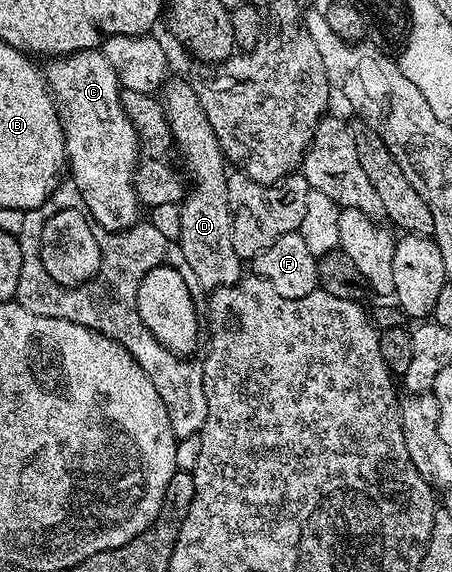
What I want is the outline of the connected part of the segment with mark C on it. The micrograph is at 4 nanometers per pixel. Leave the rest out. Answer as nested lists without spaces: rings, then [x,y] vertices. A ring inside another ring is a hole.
[[[100,49],[92,51],[77,51],[71,55],[59,55],[51,58],[47,67],[44,67],[44,74],[46,77],[46,85],[50,88],[51,95],[57,100],[59,112],[62,117],[62,131],[64,133],[64,141],[66,142],[66,162],[68,164],[68,175],[72,178],[73,187],[80,193],[80,197],[84,201],[86,210],[90,218],[96,220],[104,229],[109,231],[126,231],[133,227],[135,223],[139,222],[140,215],[138,215],[138,207],[140,208],[140,200],[138,191],[134,188],[134,177],[139,161],[138,150],[138,130],[132,125],[132,121],[128,117],[128,113],[122,104],[122,91],[118,82],[118,74],[116,69],[112,69],[112,65],[108,65],[108,57],[104,57],[104,53]]]

